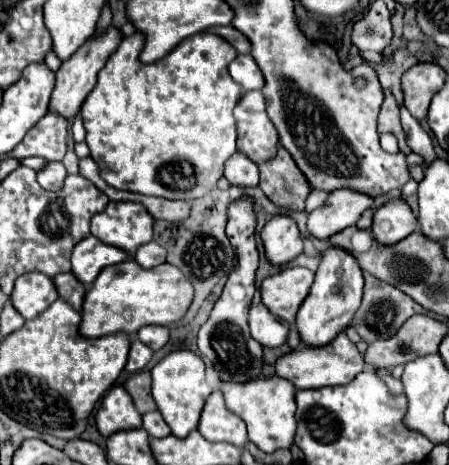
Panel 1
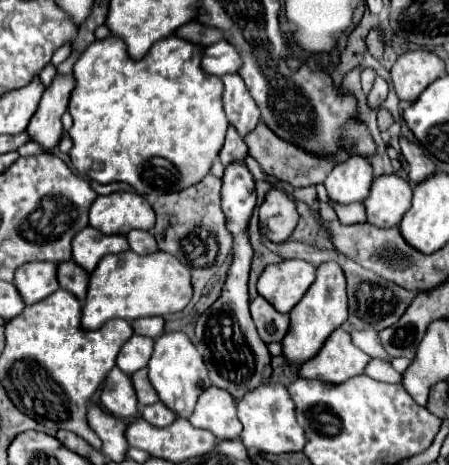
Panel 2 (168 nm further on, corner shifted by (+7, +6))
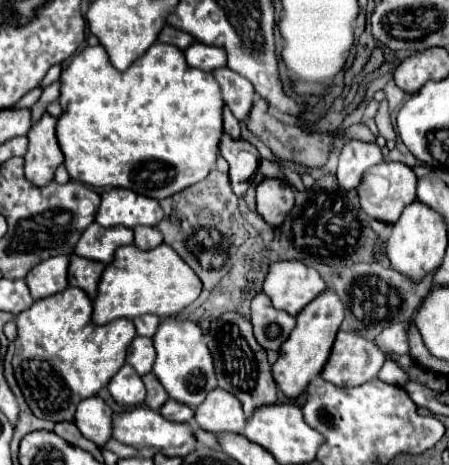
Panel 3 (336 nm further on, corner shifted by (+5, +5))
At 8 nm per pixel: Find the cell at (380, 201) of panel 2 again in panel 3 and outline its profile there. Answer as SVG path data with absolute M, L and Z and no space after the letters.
M383 162L369 170L367 176L363 176L363 182L359 184L359 202L361 208L375 220L381 220L385 224L395 224L403 206L415 200L415 188L417 188L417 176L413 170L401 162Z

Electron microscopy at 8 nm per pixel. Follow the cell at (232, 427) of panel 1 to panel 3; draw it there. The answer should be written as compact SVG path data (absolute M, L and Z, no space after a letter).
M215 388L207 394L203 404L195 408L195 422L199 428L213 434L243 434L245 414L241 410L241 402L231 392Z

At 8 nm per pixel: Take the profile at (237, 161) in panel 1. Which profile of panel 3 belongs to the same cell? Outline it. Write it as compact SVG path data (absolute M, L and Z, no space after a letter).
M225 106L223 108L223 126L225 126L225 132L233 138L233 140L239 140L239 120L231 114L231 110Z

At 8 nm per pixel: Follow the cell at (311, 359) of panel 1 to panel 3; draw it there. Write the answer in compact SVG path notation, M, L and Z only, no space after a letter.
M339 332L321 376L335 386L359 386L373 380L383 362L385 356L371 340L355 332Z

